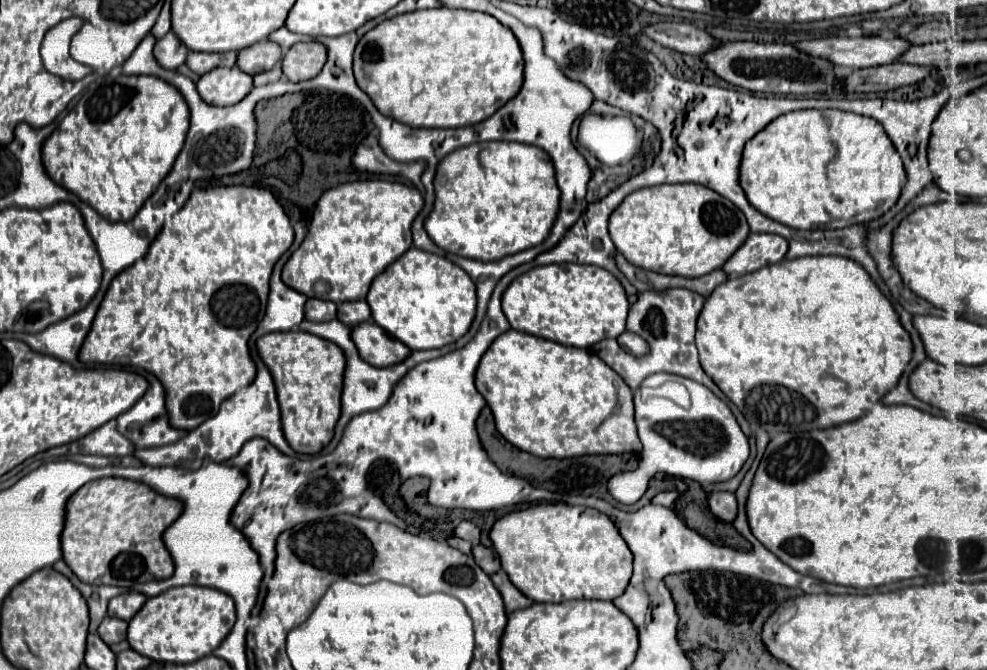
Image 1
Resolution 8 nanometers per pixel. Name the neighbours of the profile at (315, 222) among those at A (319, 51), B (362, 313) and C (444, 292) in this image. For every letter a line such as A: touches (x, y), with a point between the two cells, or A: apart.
A: apart
B: touches (350, 300)
C: touches (385, 268)

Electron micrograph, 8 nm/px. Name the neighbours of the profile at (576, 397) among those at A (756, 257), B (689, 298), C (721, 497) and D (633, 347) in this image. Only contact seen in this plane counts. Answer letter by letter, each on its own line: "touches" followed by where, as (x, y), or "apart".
A: apart
B: touches (611, 368)
C: apart
D: apart

